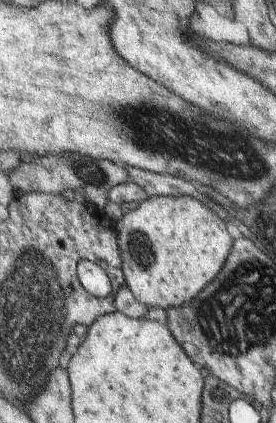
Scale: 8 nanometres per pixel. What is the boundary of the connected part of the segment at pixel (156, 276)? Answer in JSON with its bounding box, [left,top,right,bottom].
[117,196,231,307]

